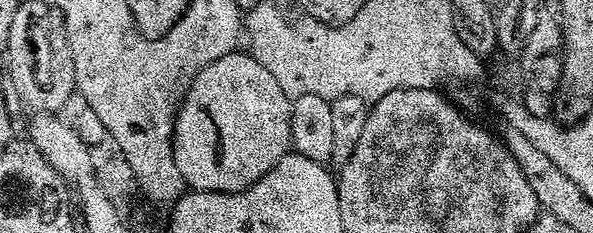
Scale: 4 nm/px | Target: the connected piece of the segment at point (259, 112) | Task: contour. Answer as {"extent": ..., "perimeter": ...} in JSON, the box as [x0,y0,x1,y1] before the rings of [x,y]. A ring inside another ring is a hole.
{"extent":[175,53,292,194],"perimeter":[[[250,53],[230,54],[201,71],[175,120],[175,164],[188,187],[205,194],[240,194],[261,181],[292,149],[292,103]]]}

